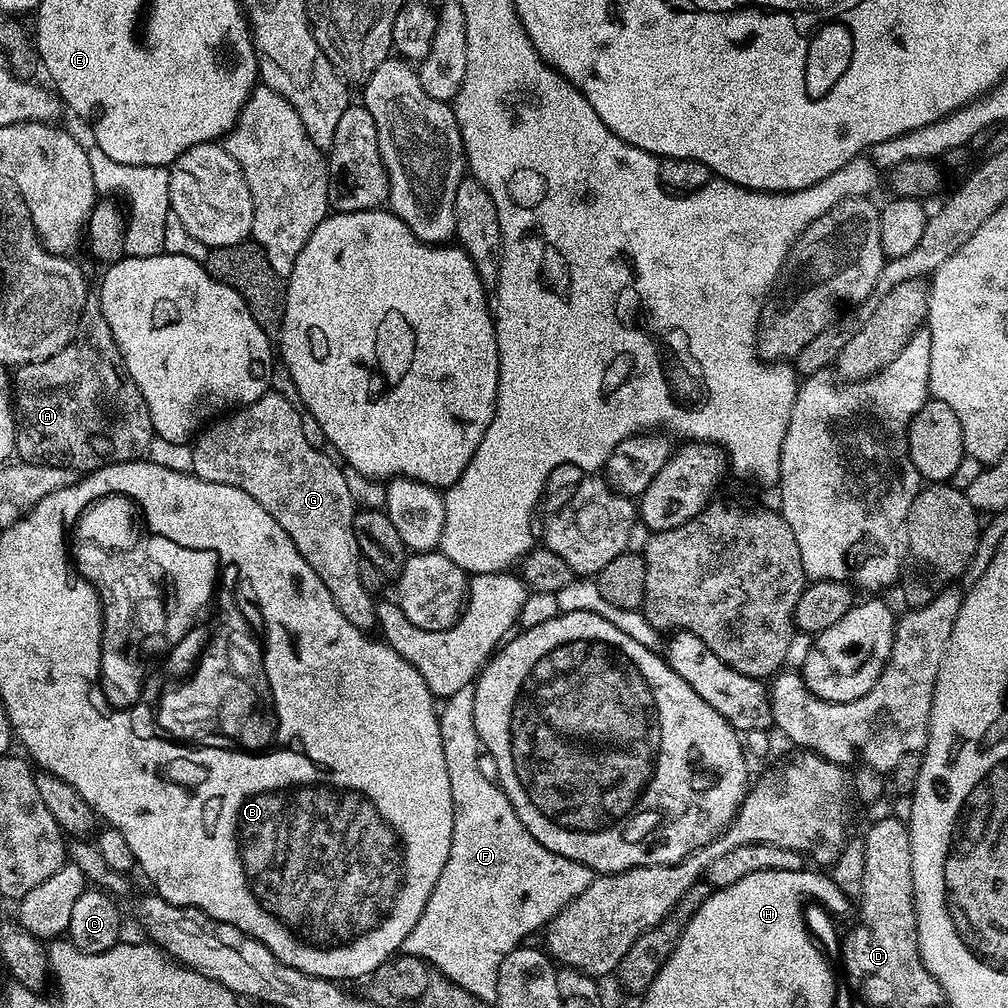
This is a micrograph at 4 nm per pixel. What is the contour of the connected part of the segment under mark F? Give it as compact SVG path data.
M475 683L454 690L454 694L450 694L443 701L438 712L440 733L442 734L442 754L446 757L446 775L450 778L450 798L454 798L454 838L450 842L450 858L446 858L446 866L442 868L442 875L438 878L437 885L434 886L434 894L430 894L430 898L422 910L422 918L418 918L414 930L410 930L410 934L406 934L403 951L407 955L420 957L421 960L431 965L443 979L445 976L446 979L453 980L460 987L459 991L461 993L467 994L480 1002L483 1002L483 1000L492 1002L495 1001L498 994L498 970L502 966L506 954L510 954L515 948L521 947L527 941L524 939L531 932L536 932L539 928L541 931L562 909L574 902L574 898L578 898L578 894L582 894L582 890L586 890L586 886L590 886L590 882L594 879L594 873L590 866L586 866L582 862L574 862L570 858L562 858L562 854L554 854L554 850L546 850L546 846L542 846L542 842L538 842L538 838L534 838L534 834L530 834L530 830L526 830L526 826L522 826L522 818L518 818L510 798L505 794L499 783L496 780L487 780L482 776L482 770L479 769L482 745L478 730L474 726L475 693Z

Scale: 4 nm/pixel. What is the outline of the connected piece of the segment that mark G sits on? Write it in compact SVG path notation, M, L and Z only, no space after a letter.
M269 390L252 404L243 405L213 419L191 445L194 454L192 472L206 482L238 486L238 490L246 490L246 494L250 494L250 498L254 498L254 502L258 502L258 506L262 506L262 510L266 510L266 514L270 514L270 518L274 518L274 522L278 522L278 526L282 526L282 530L290 534L298 554L306 558L318 578L322 578L326 590L330 590L334 606L338 606L338 610L342 610L342 614L346 614L346 618L354 626L365 630L375 629L377 622L374 596L364 589L358 578L358 562L362 557L352 525L358 506L350 498L344 468L327 451L306 442L306 437L302 434L300 413L301 409L297 405L286 402L286 398Z

